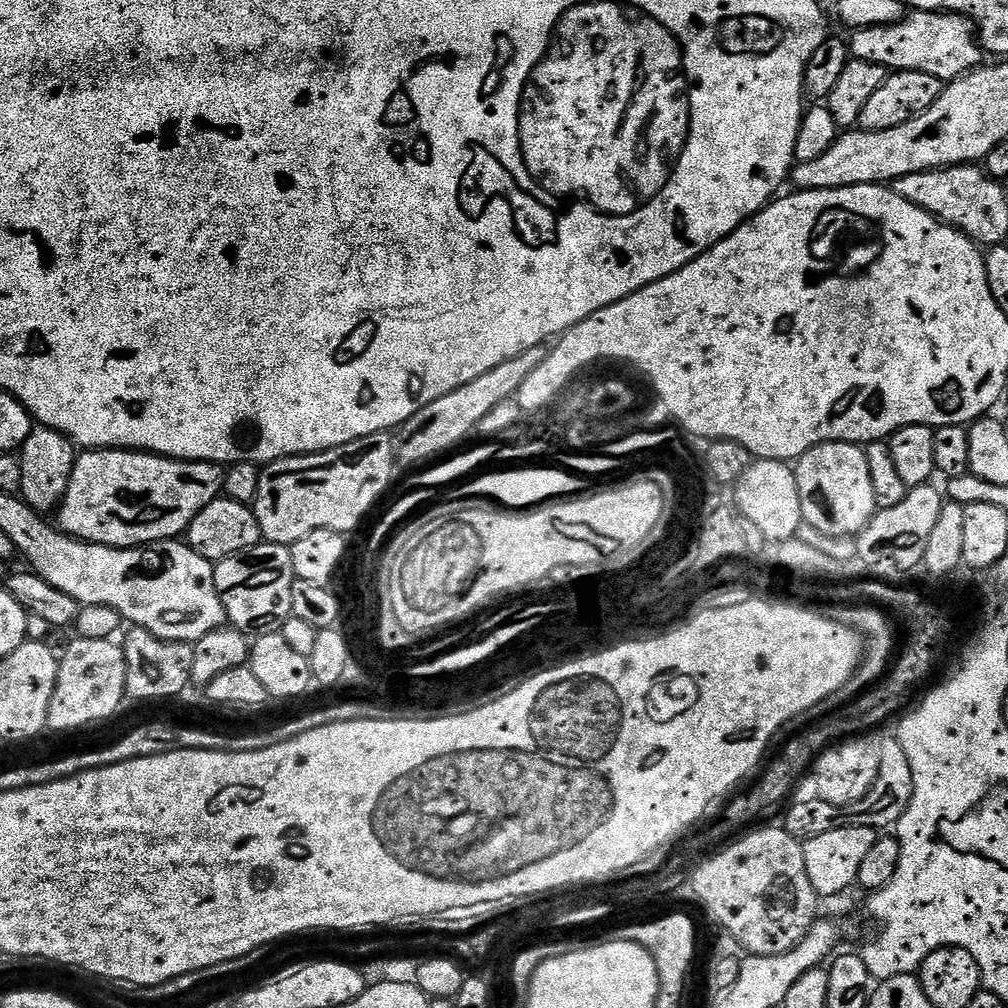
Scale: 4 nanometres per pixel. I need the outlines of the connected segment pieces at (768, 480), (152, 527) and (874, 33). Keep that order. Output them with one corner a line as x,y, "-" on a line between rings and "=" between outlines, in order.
757,459
735,485
734,491
739,515
753,521
768,542
779,546
786,540
796,539
804,515
795,471
785,461
=
89,449
76,460
64,503
58,509
59,529
71,537
114,548
136,548
185,535
190,522
224,489
221,465
174,460
131,449
=
917,12
905,15
896,24
862,28
851,33
850,52
857,60
874,62
898,72
934,74
945,82
960,79
981,67
982,49
971,20
955,12

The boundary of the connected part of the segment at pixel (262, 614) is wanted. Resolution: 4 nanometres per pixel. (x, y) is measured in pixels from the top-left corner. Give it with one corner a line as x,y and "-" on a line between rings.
261,542
215,565
214,582
222,598
227,623
249,638
280,632
293,617
292,603
298,587
292,549
286,544

